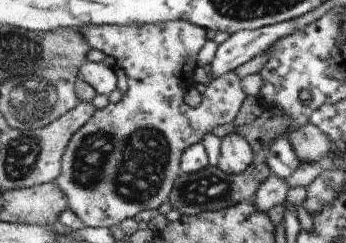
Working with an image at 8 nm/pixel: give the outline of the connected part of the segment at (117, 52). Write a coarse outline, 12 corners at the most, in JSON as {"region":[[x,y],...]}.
{"region":[[87,25],[126,70],[71,139],[55,181],[87,227],[168,201],[182,156],[247,93],[215,78],[206,28]]}

